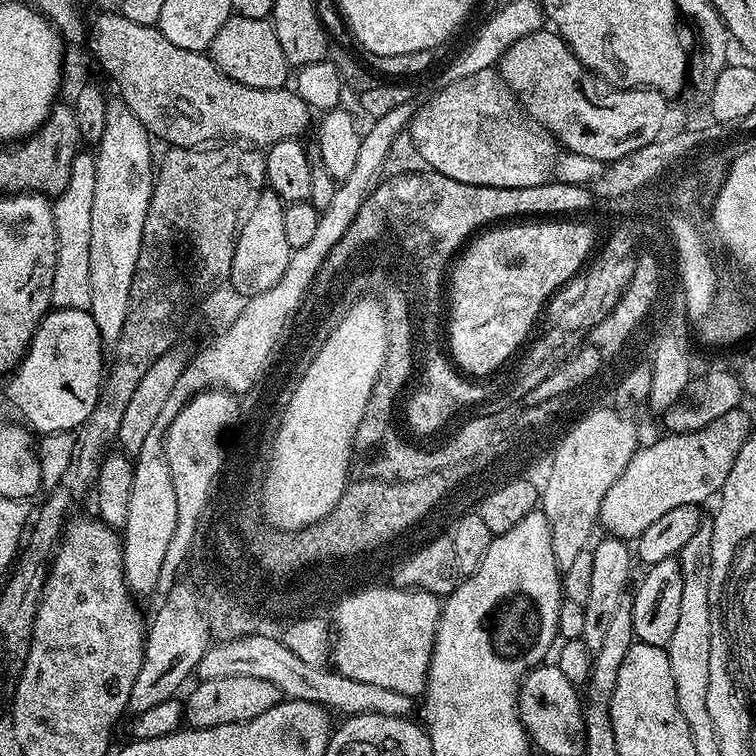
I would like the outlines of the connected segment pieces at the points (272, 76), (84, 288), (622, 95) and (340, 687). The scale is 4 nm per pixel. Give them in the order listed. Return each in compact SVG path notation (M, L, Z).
M233 14L214 34L210 49L212 61L230 78L242 82L251 88L274 90L285 87L290 80L290 65L282 46L278 43L278 34L268 20L246 18Z
M79 151L74 162L71 163L70 180L62 195L55 197L52 204L52 216L55 218L56 228L56 264L54 272L54 286L51 287L51 300L55 309L82 309L87 311L90 304L90 221L91 207L94 202L94 175L97 174L96 158L91 152Z
M541 30L518 38L500 57L498 76L524 99L531 119L543 131L555 137L567 151L596 162L620 159L654 141L670 107L669 97L652 88L612 86L607 89L609 92L603 92L597 77L585 68L555 30Z
M275 635L238 637L236 640L213 643L202 654L194 676L197 681L234 676L266 678L266 682L274 682L281 697L320 704L333 713L341 712L344 718L360 716L364 712L407 717L414 704L413 697L398 694L386 686L373 686L371 682L346 678L346 674L328 666L310 666L310 662L302 662L302 658L298 658L298 654L294 654L294 650L290 650L283 639Z

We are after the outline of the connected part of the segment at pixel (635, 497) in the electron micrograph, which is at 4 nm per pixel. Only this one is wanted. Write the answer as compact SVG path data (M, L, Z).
M743 407L735 408L730 410L730 414L722 414L722 418L697 432L664 434L661 440L654 441L649 448L637 447L626 470L622 470L618 482L614 482L614 486L606 490L606 498L602 498L599 523L605 528L603 531L621 538L635 538L642 534L642 530L646 530L646 526L652 525L669 510L691 504L700 506L703 505L703 500L708 500L711 496L713 499L723 488L738 458L738 450L742 450L746 438L754 430L751 418L744 411Z

